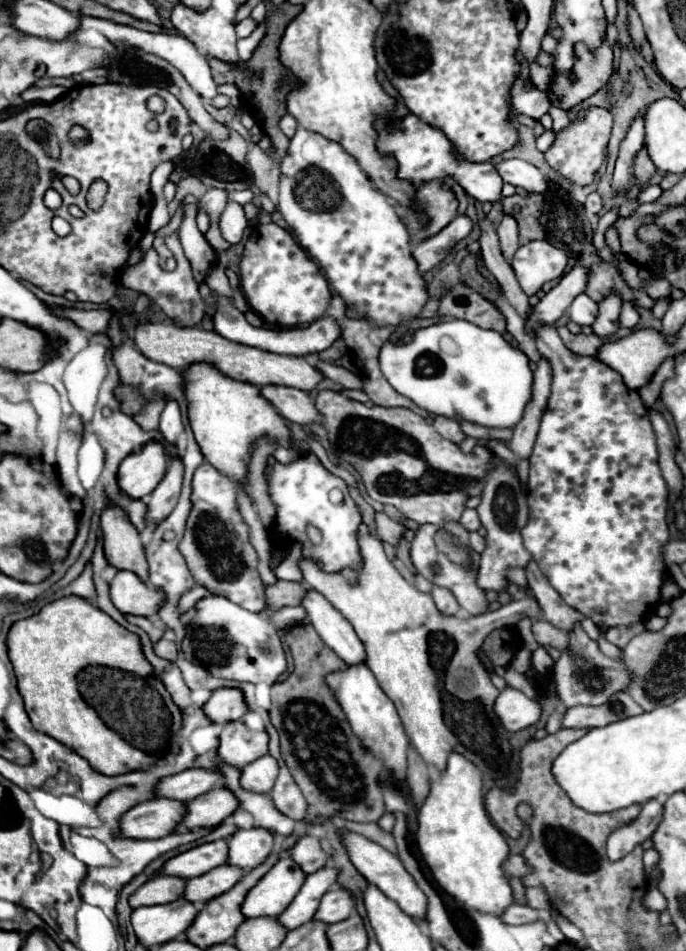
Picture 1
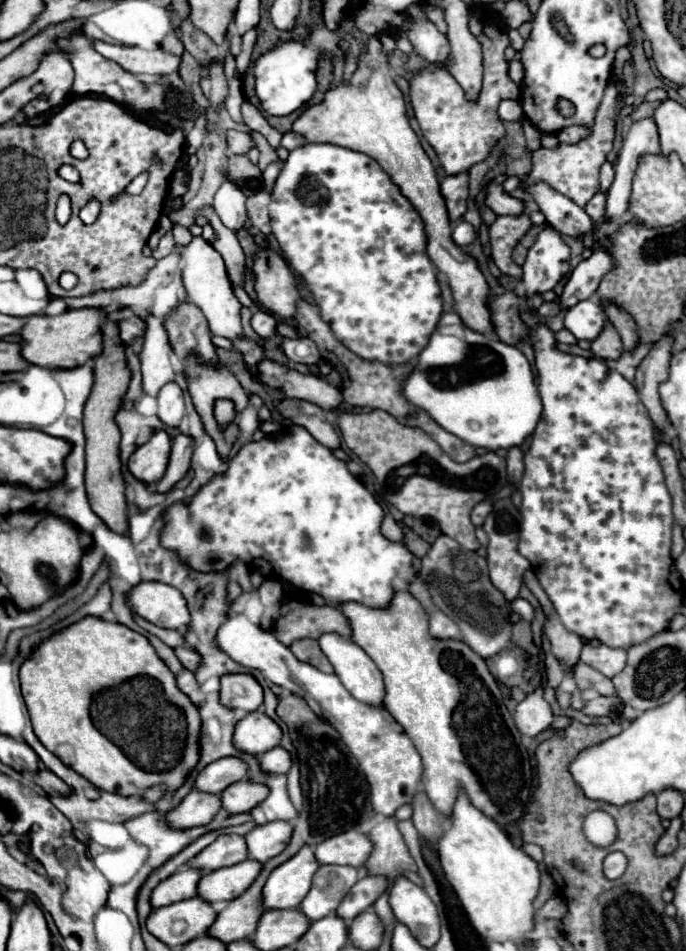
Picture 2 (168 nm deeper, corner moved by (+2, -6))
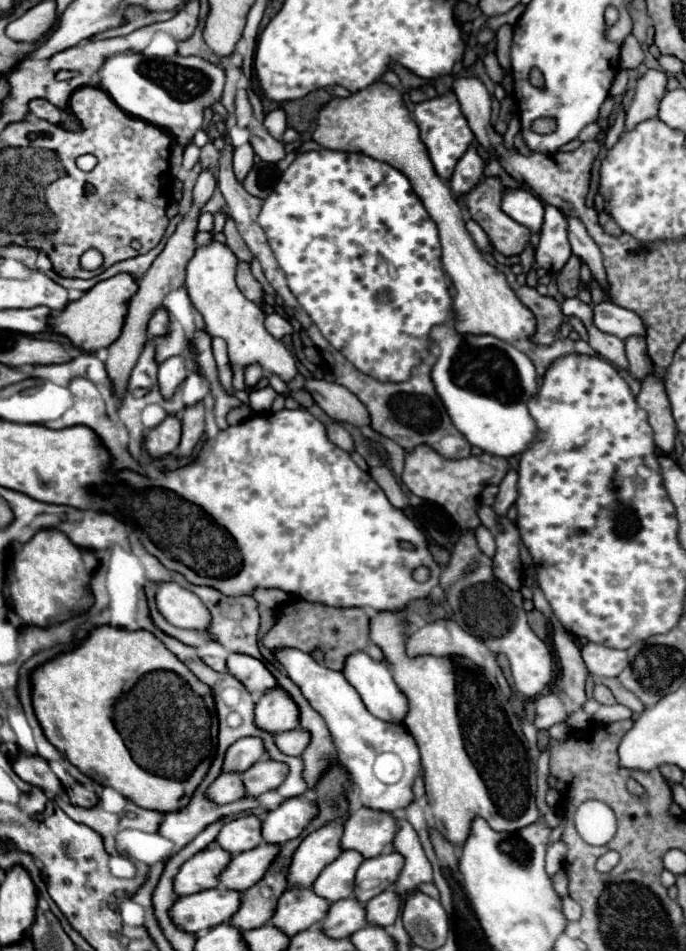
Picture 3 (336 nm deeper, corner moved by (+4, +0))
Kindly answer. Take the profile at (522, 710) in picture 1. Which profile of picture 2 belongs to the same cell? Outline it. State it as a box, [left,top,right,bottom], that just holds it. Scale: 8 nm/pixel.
[513,689,555,737]

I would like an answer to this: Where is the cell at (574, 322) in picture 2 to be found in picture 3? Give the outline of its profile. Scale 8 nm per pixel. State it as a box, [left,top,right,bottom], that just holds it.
[591,301,645,339]

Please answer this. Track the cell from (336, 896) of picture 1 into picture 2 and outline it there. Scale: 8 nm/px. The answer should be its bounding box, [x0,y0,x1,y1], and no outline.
[337,875,387,921]

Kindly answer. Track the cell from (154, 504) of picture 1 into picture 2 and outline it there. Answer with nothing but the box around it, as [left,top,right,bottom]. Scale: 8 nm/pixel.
[153,433,195,493]

